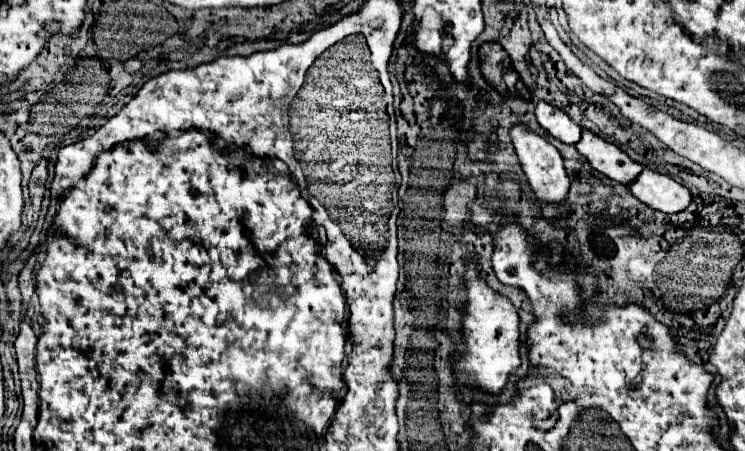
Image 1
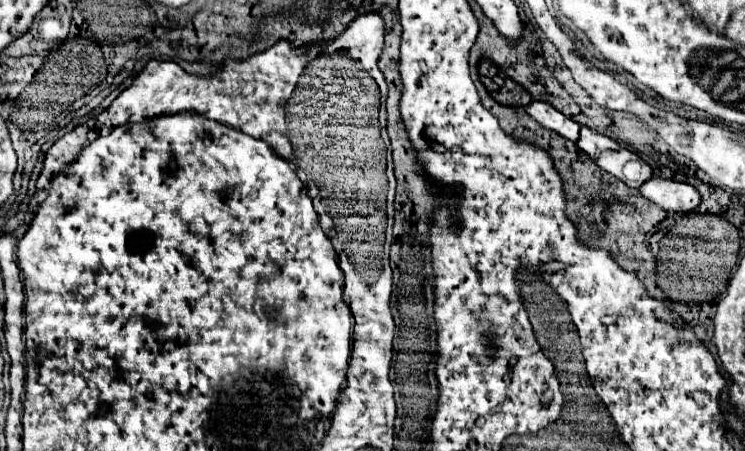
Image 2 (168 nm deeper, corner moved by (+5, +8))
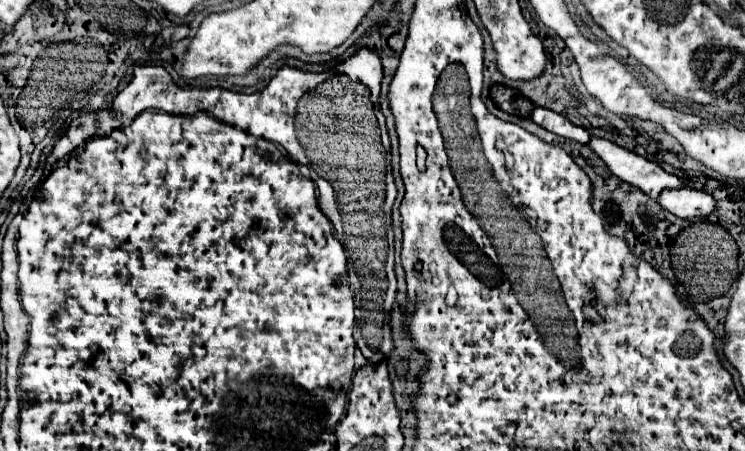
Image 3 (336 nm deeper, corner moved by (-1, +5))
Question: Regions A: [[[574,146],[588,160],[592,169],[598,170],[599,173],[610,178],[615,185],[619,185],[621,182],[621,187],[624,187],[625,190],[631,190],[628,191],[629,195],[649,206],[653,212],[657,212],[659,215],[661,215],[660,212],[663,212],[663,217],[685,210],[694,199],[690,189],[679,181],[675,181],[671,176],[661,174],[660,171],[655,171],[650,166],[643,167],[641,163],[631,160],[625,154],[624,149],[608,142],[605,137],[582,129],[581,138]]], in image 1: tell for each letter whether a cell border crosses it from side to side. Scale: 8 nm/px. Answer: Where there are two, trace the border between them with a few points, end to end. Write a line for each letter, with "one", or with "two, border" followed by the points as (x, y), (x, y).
A: two, border (643, 167), (638, 176), (624, 187)

